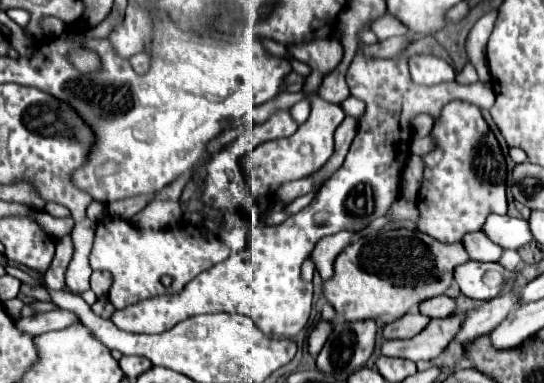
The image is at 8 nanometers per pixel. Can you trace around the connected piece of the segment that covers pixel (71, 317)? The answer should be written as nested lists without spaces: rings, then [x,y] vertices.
[[[55,308],[51,312],[43,312],[43,314],[35,314],[29,318],[23,318],[17,322],[17,328],[31,334],[31,336],[39,336],[43,332],[49,330],[61,330],[67,328],[71,324],[77,324],[79,316],[75,312],[63,310],[63,308]]]

